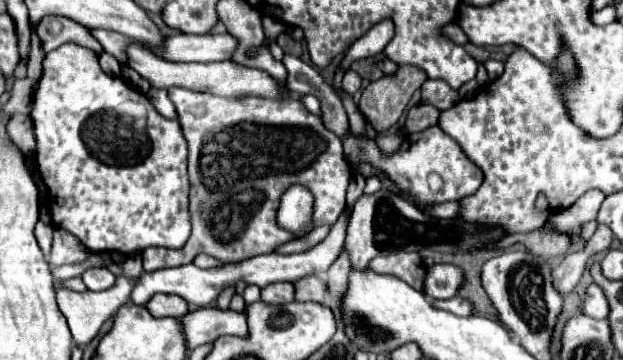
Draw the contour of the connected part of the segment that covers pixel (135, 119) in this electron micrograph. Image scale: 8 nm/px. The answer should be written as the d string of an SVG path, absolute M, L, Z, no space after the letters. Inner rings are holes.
M65 43L43 61L43 75L33 95L33 129L37 137L35 161L49 189L53 225L73 233L89 251L139 253L147 247L181 249L191 235L187 141L177 119L165 119L155 111L147 95L139 95L121 77L107 75L99 67L95 51ZM143 105L145 111L133 111Z

